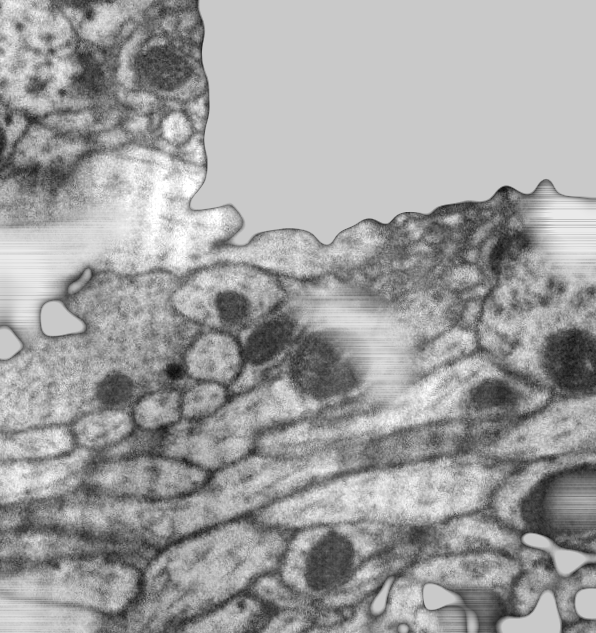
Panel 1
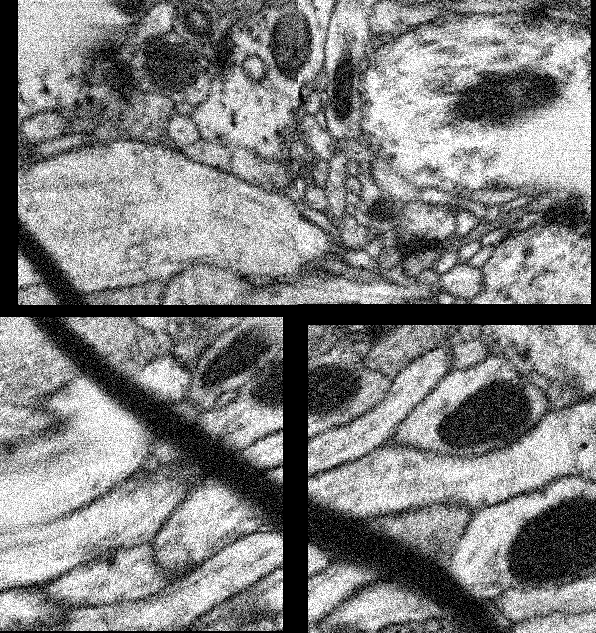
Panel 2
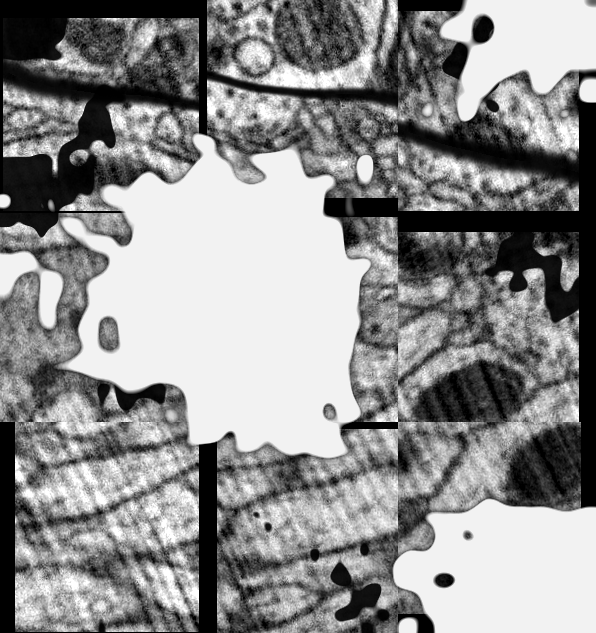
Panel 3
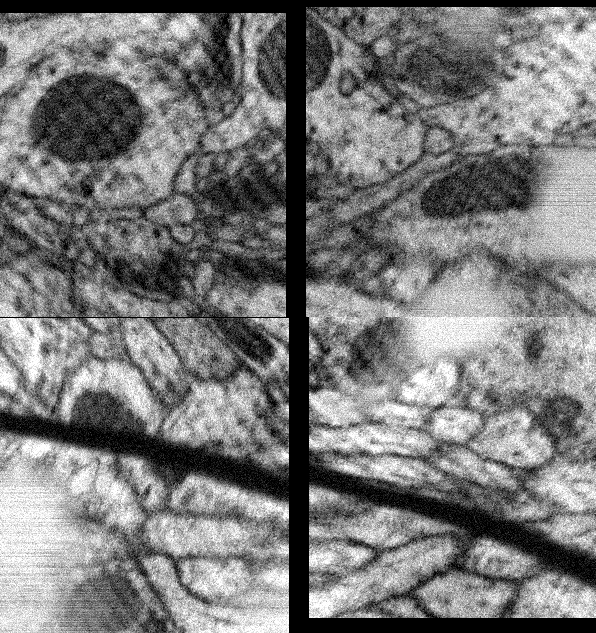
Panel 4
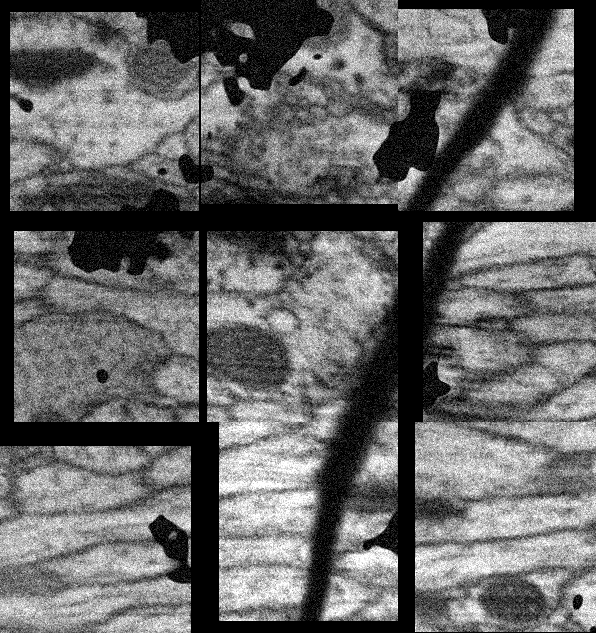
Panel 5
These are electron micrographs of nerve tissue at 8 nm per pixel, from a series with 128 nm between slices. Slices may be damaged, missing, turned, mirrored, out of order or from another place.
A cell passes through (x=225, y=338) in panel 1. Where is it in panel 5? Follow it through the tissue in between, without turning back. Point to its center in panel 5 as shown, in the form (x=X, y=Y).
(x=184, y=379)

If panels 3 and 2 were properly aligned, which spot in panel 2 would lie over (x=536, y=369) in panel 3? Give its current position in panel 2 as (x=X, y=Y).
(x=551, y=386)

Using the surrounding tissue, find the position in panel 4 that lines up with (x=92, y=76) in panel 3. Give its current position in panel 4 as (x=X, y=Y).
(x=517, y=36)

